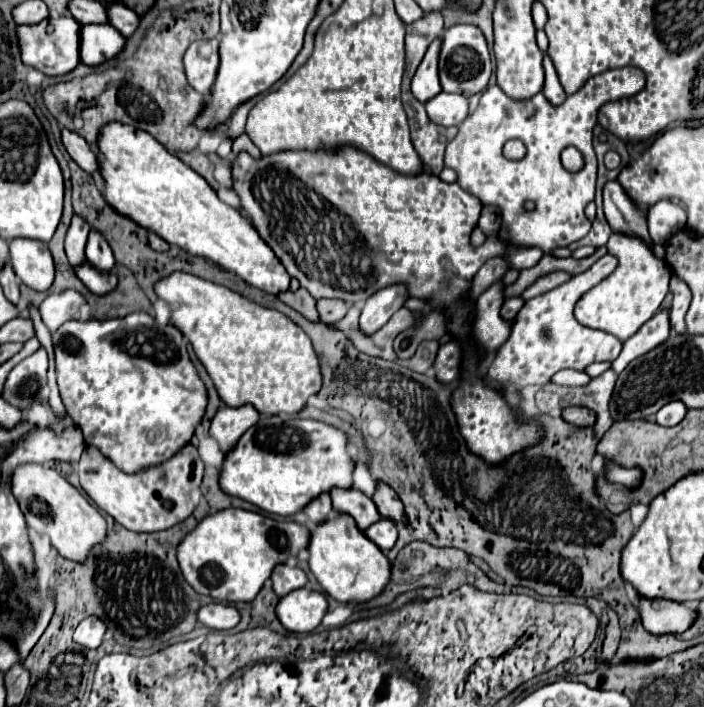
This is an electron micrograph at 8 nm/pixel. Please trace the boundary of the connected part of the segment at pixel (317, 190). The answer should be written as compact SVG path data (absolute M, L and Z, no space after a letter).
M352 147L320 153L288 151L262 159L240 153L232 163L232 177L244 215L250 217L252 225L284 263L290 277L296 277L314 299L330 297L356 303L366 301L378 287L410 283L412 297L426 299L432 307L448 307L450 333L454 337L468 337L474 307L460 303L460 297L468 291L482 263L496 253L505 253L507 246L495 236L488 236L482 247L470 245L470 233L478 223L482 203L462 191L458 183L444 183L432 173L400 175Z

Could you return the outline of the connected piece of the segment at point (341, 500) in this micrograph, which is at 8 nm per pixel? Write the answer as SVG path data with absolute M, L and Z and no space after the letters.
M334 487L330 491L332 495L332 505L334 505L334 511L340 511L340 513L348 513L356 519L356 525L366 531L372 523L376 523L382 515L378 513L374 501L364 495L360 489L356 487L350 487L350 489L340 489L340 487Z

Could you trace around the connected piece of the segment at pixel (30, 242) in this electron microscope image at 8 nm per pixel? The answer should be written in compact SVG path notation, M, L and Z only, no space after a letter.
M34 239L10 241L10 263L22 283L36 291L46 291L54 281L54 261L46 243Z

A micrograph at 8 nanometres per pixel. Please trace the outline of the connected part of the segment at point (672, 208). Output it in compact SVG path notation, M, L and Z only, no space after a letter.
M662 199L648 209L648 231L656 245L664 245L666 239L678 231L678 227L686 227L686 211L672 203L670 199Z

